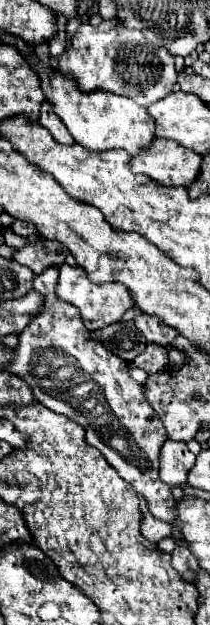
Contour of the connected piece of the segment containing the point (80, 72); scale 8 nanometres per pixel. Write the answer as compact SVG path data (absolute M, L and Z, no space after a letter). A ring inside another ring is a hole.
M117 19L101 21L99 25L83 21L71 39L71 47L59 55L59 69L77 79L83 91L105 89L125 95L141 107L149 107L151 103L167 97L173 93L173 85L177 83L173 55L169 55L165 47L147 43L141 31L131 31Z

